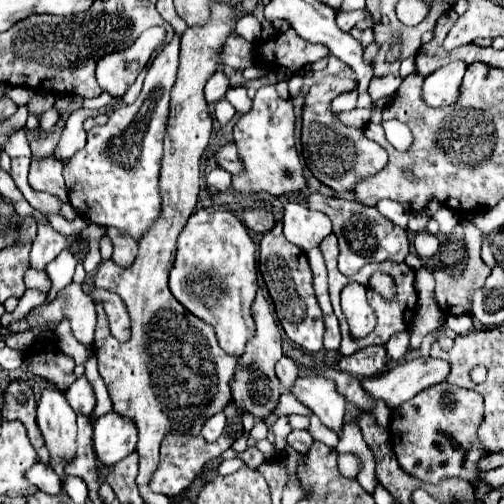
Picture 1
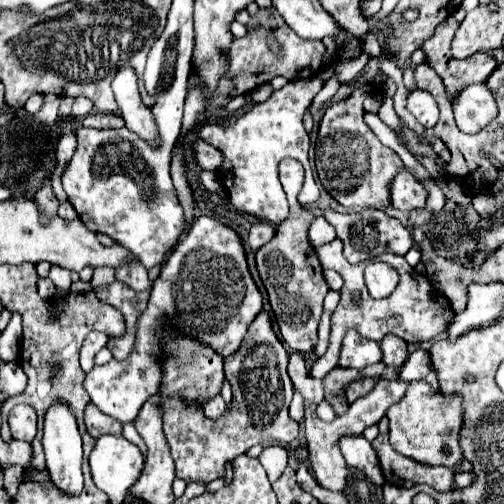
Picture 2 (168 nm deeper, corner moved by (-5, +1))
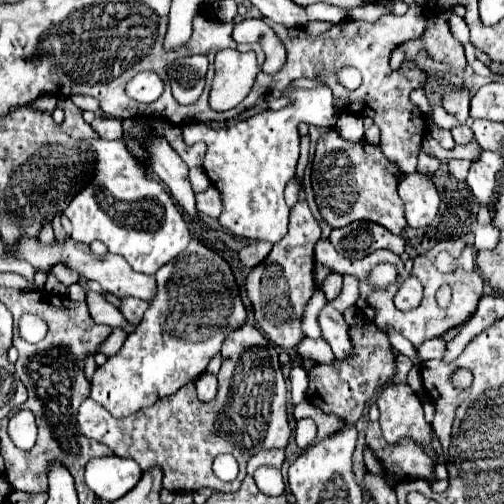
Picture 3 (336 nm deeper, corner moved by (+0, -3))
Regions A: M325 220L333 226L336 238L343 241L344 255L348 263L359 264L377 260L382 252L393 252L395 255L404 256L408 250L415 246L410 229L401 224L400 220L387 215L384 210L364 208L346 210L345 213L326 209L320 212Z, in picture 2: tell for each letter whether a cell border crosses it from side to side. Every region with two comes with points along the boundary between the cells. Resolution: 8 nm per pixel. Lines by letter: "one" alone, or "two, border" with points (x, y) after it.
A: one

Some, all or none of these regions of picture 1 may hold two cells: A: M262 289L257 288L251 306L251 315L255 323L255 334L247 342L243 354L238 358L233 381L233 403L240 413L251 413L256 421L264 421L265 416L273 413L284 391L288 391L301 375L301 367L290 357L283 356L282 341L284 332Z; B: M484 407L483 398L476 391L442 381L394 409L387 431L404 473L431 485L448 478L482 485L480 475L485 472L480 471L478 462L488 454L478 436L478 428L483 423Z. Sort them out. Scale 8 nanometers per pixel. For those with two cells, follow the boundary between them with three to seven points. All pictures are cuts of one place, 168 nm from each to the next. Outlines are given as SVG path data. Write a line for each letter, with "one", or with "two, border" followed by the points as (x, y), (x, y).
A: two, border (283, 356), (274, 364), (273, 370), (284, 390)
B: one

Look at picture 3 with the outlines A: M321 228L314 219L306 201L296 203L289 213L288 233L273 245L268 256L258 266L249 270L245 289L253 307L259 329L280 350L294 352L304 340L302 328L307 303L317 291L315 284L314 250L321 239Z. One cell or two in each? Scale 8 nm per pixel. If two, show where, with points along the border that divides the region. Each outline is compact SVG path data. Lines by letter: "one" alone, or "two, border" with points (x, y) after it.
A: one

